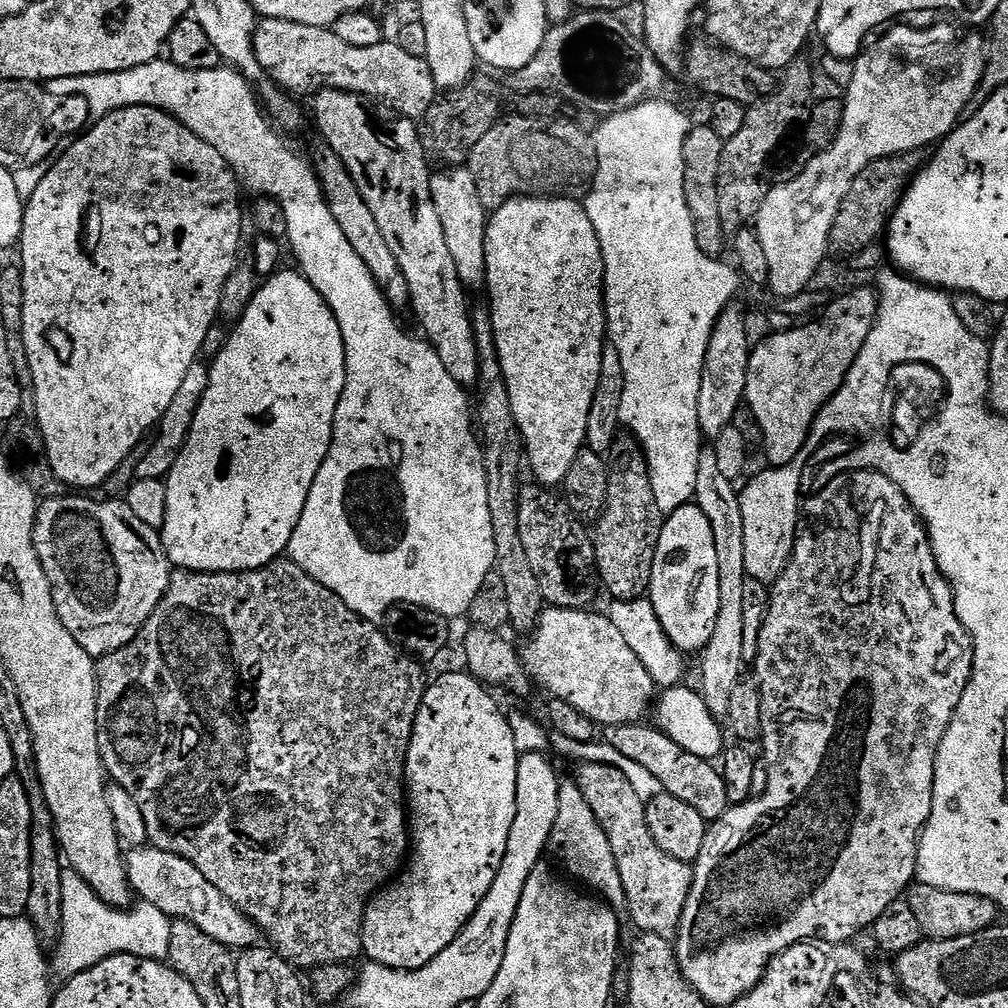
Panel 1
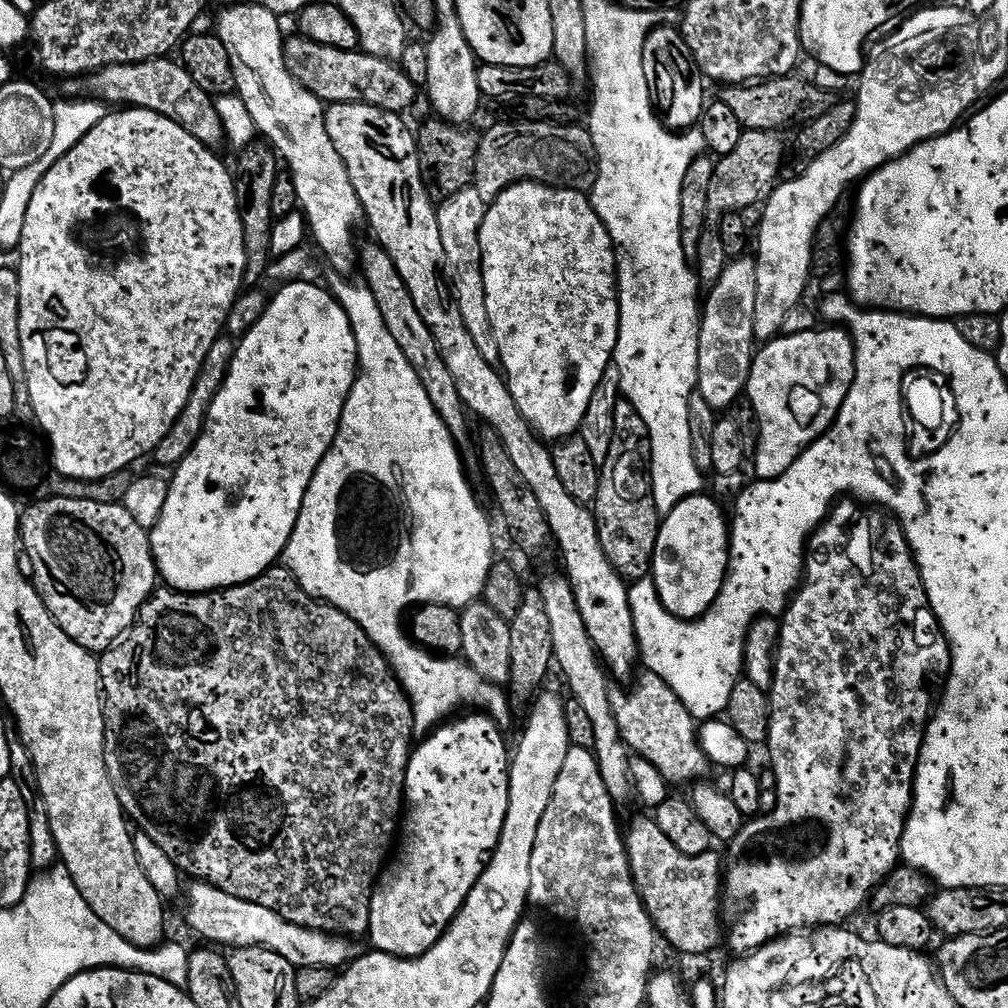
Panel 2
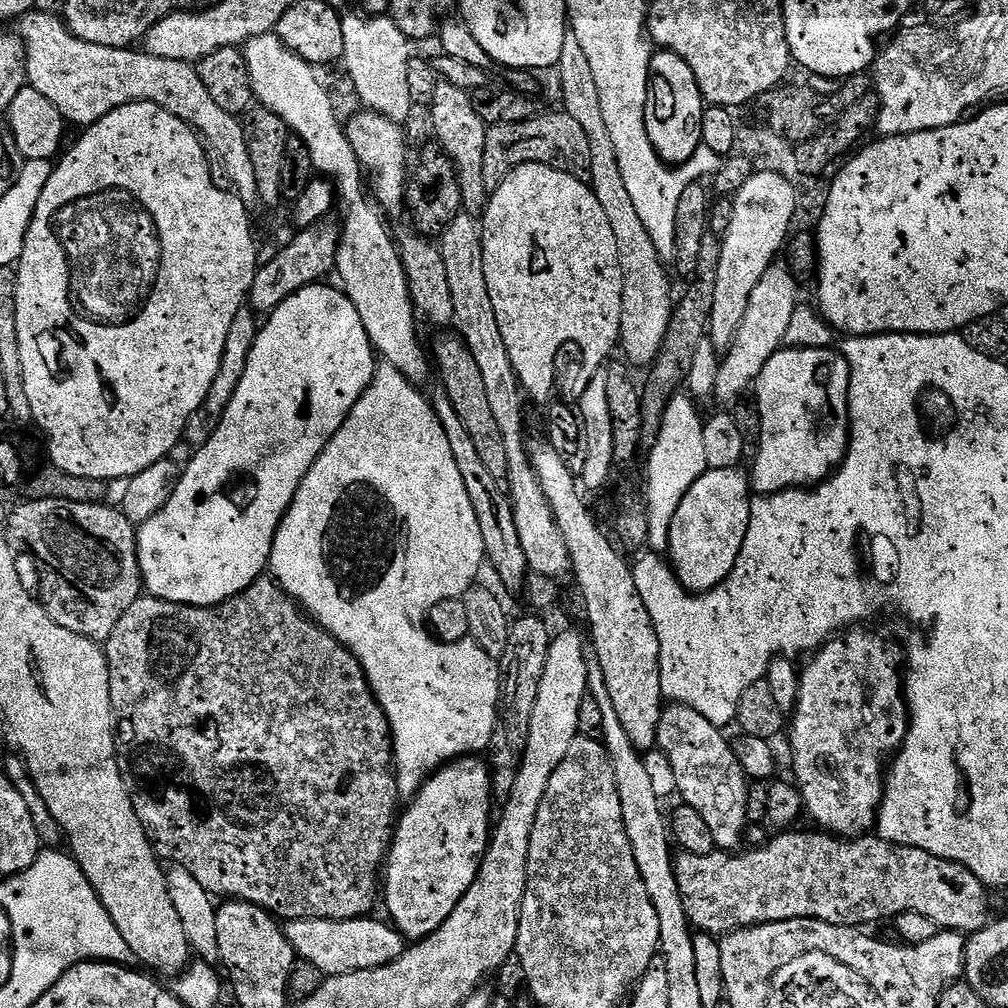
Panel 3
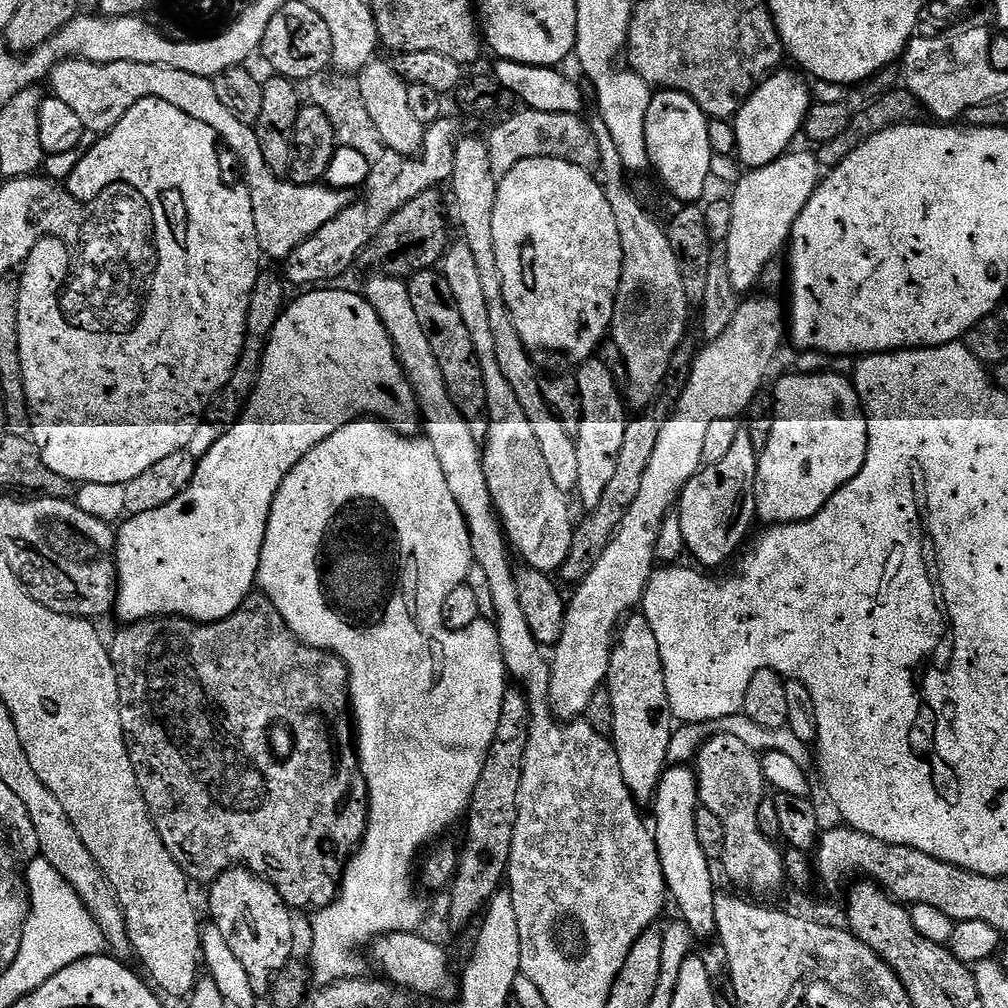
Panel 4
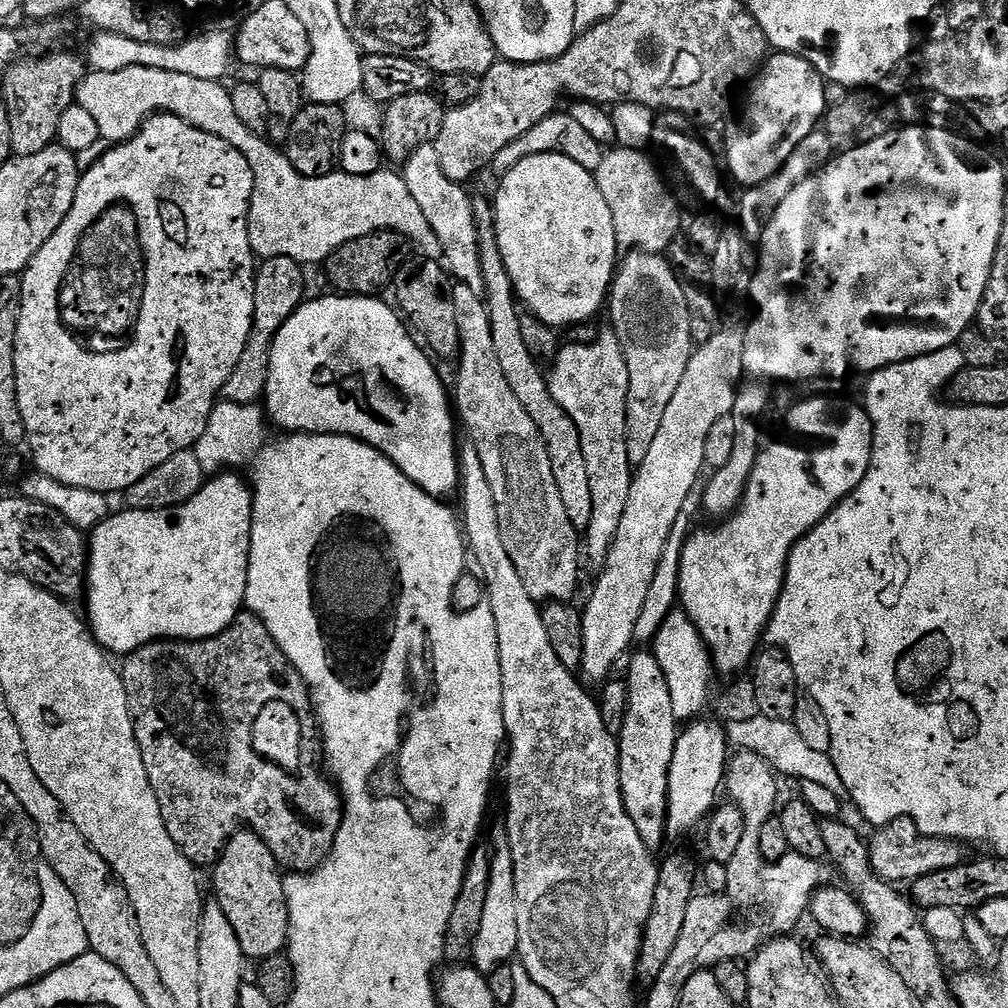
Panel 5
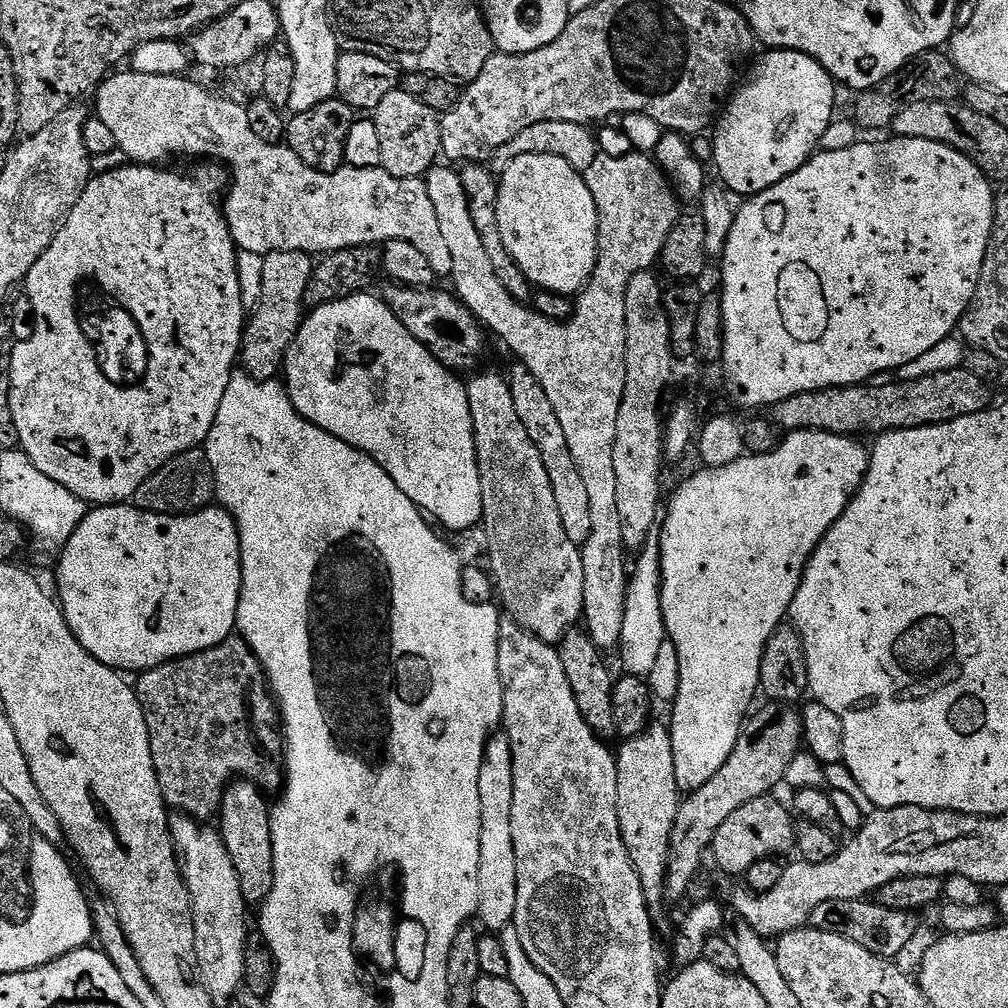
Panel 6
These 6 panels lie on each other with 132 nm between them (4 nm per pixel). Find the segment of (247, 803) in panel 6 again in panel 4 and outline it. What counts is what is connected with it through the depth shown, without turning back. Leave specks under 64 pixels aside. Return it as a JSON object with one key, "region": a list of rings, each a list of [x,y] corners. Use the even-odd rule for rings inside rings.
{"region":[[[243,866],[223,872],[217,880],[212,881],[207,892],[208,912],[212,915],[209,916],[211,923],[216,924],[218,930],[222,930],[222,934],[226,937],[226,943],[230,945],[230,950],[234,950],[234,955],[238,958],[238,962],[242,962],[246,974],[250,974],[250,982],[256,993],[267,993],[272,979],[280,973],[282,966],[286,966],[294,956],[294,952],[292,952],[293,909],[288,907],[282,894],[278,894],[278,890],[270,881]]]}

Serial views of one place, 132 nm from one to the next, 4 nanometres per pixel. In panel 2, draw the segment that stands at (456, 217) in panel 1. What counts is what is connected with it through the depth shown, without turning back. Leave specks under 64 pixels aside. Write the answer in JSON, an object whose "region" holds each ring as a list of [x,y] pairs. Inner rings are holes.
{"region":[[[469,186],[454,198],[443,201],[437,207],[438,234],[442,234],[442,250],[446,250],[446,268],[450,273],[452,295],[458,302],[458,310],[462,310],[462,322],[466,322],[466,330],[470,330],[470,338],[474,338],[478,346],[478,354],[486,358],[494,366],[499,365],[498,338],[494,338],[494,326],[490,326],[490,313],[486,311],[486,282],[482,274],[480,261],[480,231],[482,222],[488,213],[488,204],[474,186]]]}

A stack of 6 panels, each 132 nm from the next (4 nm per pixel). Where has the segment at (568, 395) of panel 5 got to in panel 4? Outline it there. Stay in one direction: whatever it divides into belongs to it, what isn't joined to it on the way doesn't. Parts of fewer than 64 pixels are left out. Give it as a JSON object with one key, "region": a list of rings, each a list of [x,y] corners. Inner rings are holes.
{"region":[[[597,358],[589,359],[575,373],[580,391],[580,411],[584,421],[580,424],[580,432],[576,436],[578,446],[578,486],[576,492],[591,510],[602,502],[602,494],[606,486],[614,479],[614,469],[618,467],[618,454],[622,450],[622,438],[626,434],[628,420],[624,416],[626,400],[622,395],[621,385],[613,378],[612,372]]]}

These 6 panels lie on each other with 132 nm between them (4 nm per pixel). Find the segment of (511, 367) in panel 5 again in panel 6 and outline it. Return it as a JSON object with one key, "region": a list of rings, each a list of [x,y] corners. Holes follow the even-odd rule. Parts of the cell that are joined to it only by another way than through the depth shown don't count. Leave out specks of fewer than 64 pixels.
{"region":[[[519,362],[513,365],[508,385],[514,398],[514,410],[518,410],[518,418],[522,418],[522,426],[526,426],[530,442],[534,442],[538,454],[542,454],[542,462],[546,466],[546,474],[550,474],[550,486],[554,490],[554,500],[558,502],[558,514],[562,518],[566,538],[583,546],[586,538],[590,538],[590,497],[585,483],[582,482],[582,474],[578,474],[578,466],[574,466],[570,446],[566,446],[566,433],[562,430],[562,422],[558,422],[558,410],[554,410],[550,398],[546,398],[546,390],[542,390],[542,382],[538,382],[538,378],[530,374],[528,367]]]}

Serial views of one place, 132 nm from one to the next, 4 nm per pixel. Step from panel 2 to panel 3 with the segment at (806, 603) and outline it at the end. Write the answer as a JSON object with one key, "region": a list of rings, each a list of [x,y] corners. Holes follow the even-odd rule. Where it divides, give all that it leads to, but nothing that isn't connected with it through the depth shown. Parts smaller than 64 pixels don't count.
{"region":[[[856,626],[839,638],[829,640],[809,659],[813,660],[805,668],[799,669],[798,702],[790,716],[792,768],[796,771],[794,780],[804,799],[807,819],[812,819],[817,829],[841,838],[855,838],[875,829],[886,787],[884,756],[891,757],[903,748],[910,723],[906,680],[902,675],[905,649],[866,629]]]}

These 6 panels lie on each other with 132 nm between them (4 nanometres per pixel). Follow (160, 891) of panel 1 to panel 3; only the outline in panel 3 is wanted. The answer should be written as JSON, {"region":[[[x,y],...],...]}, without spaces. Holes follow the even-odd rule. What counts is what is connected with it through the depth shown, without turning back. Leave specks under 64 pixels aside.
{"region":[[[372,919],[290,920],[283,925],[283,929],[299,959],[318,966],[325,977],[341,976],[393,964],[405,952],[405,937],[391,923]]]}

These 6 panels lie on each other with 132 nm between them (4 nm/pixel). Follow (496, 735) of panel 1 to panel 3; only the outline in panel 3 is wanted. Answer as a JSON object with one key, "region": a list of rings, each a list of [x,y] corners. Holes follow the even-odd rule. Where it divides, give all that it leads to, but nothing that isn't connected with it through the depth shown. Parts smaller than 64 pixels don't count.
{"region":[[[461,758],[444,765],[411,797],[409,804],[412,805],[403,809],[394,829],[392,847],[382,872],[382,904],[388,907],[387,919],[401,936],[412,942],[422,940],[454,914],[454,906],[458,906],[466,890],[470,890],[488,849],[494,827],[492,800],[492,773],[480,758]]]}

